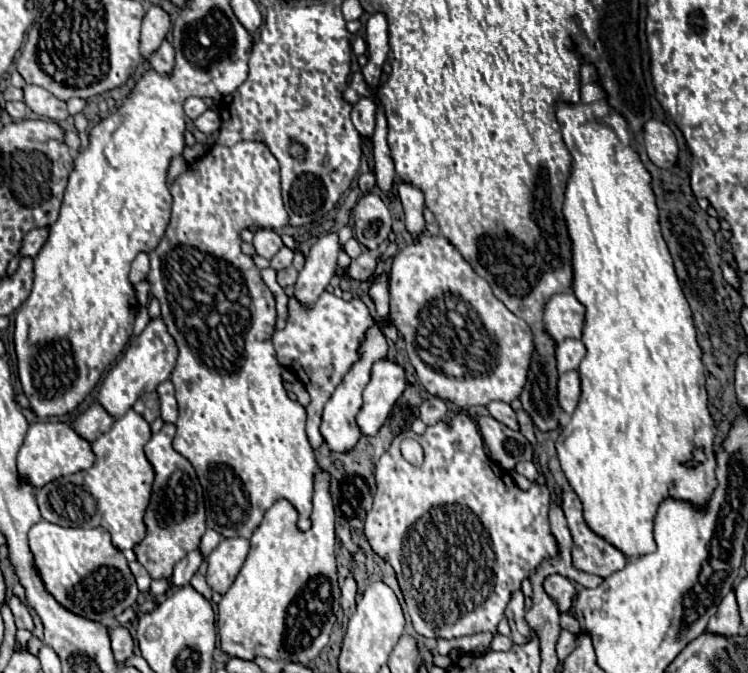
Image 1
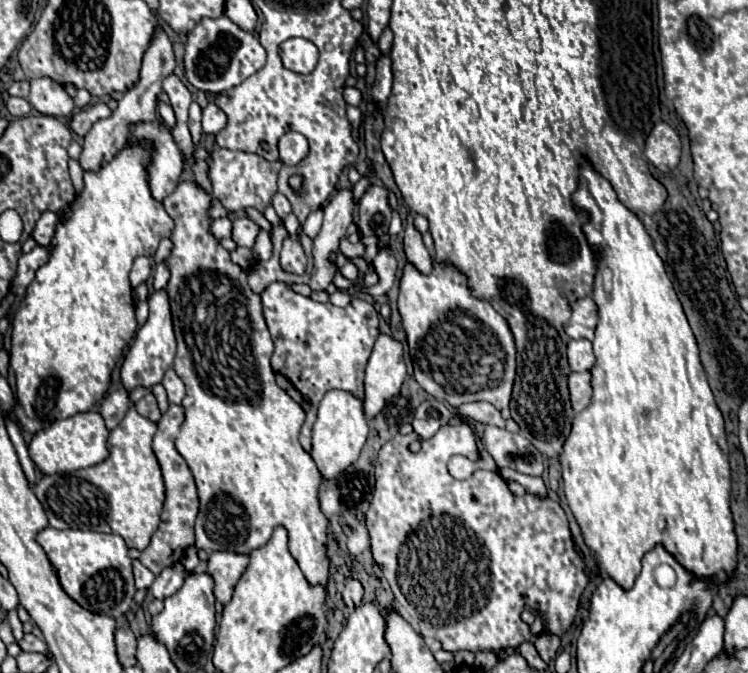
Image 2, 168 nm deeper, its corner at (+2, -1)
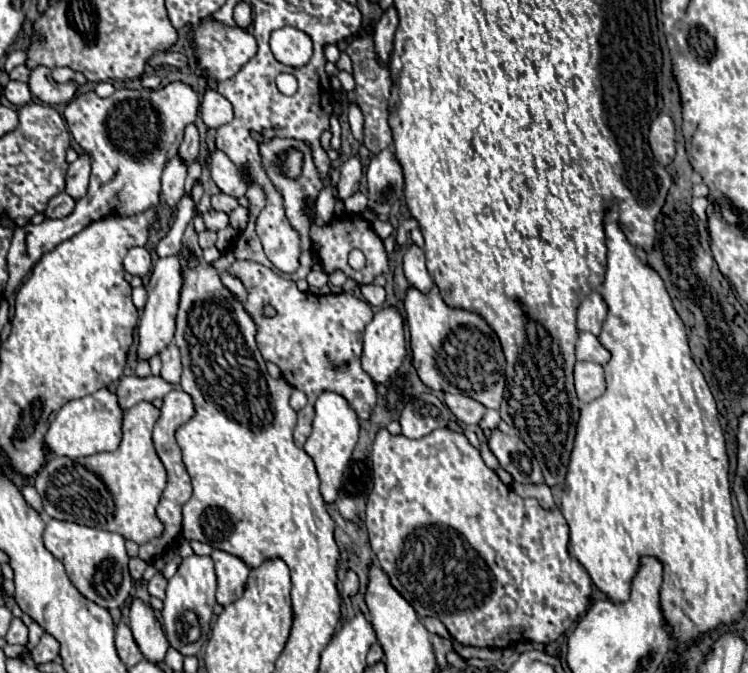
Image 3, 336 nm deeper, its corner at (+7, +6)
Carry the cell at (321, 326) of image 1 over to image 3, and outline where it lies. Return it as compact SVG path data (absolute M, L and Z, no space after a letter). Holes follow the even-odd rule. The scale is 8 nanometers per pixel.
M236 259L230 265L230 273L238 277L248 291L246 311L258 327L256 345L262 357L266 361L276 363L282 371L282 377L292 387L304 391L308 397L308 405L298 411L294 443L302 447L308 435L312 433L314 403L324 391L342 395L348 401L348 405L356 411L358 419L368 419L376 405L376 383L372 381L372 377L368 377L368 373L364 373L360 365L360 353L364 327L374 315L372 307L366 301L354 297L352 293L302 293L298 291L294 281L280 277L278 273L256 261ZM266 303L270 303L278 311L276 317L264 315L262 309Z

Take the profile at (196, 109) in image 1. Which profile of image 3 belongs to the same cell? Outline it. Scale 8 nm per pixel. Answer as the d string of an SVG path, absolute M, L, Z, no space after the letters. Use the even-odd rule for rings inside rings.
M188 125L186 127L186 133L184 133L184 141L178 149L178 157L182 159L184 165L192 165L198 157L198 129L196 125Z

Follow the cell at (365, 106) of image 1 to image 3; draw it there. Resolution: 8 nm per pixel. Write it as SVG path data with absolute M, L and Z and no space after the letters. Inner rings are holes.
M392 5L390 9L384 11L384 15L374 27L374 47L376 47L380 63L386 63L390 59L396 27L398 27L398 13L396 13L396 7Z

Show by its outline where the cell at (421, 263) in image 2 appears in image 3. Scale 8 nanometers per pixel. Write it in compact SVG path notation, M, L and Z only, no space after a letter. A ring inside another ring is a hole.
M414 243L404 253L404 275L408 283L420 293L430 293L430 289L434 287L434 281L428 275L426 265L424 265L424 253Z

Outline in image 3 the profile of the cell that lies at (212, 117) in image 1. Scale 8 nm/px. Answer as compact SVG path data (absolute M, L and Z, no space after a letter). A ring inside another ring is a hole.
M214 89L204 93L200 113L202 113L202 119L204 119L206 127L214 127L214 129L218 129L220 125L226 125L234 117L232 103Z

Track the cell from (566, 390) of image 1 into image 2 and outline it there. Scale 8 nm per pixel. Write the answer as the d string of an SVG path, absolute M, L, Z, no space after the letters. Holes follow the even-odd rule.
M571 372L569 374L569 394L571 406L575 412L581 412L591 402L591 374L589 372Z

